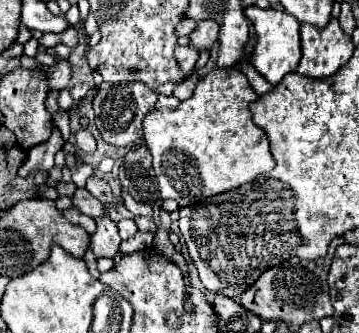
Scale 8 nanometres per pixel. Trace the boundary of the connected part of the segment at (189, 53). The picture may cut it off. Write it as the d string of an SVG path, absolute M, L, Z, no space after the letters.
M178 44L175 48L174 54L178 61L181 61L181 70L187 74L193 71L194 66L200 56L200 53L195 48L189 45Z

